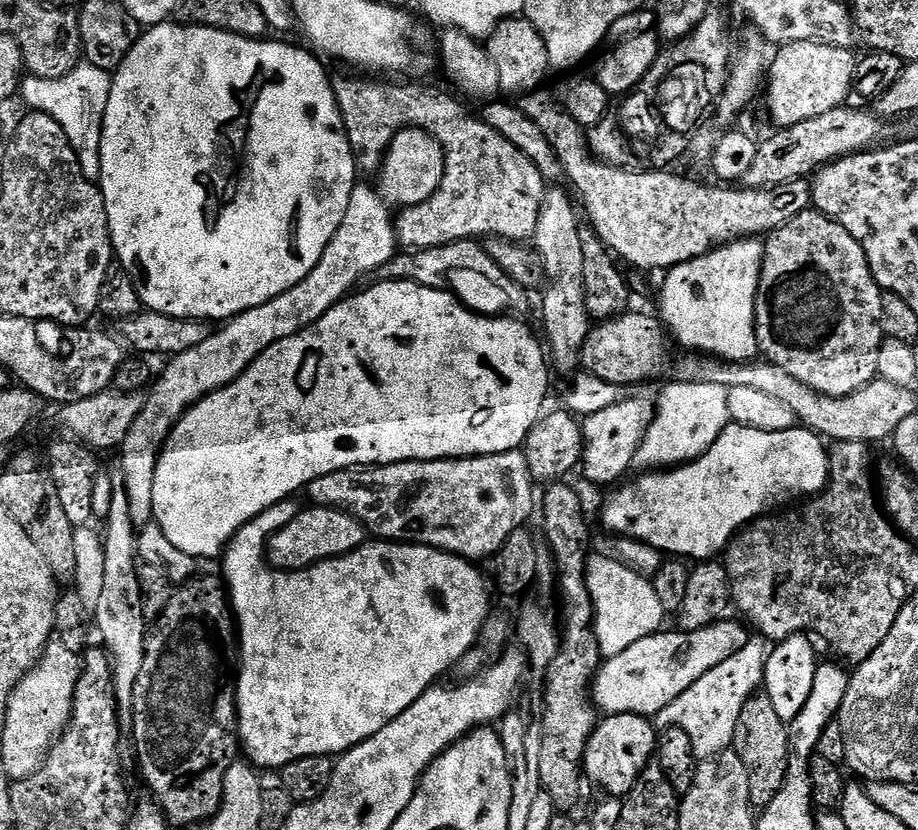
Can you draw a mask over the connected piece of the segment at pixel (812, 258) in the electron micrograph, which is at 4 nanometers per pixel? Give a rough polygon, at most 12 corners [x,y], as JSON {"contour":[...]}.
{"contour":[[805,210],[763,241],[756,347],[844,397],[877,379],[882,289]]}

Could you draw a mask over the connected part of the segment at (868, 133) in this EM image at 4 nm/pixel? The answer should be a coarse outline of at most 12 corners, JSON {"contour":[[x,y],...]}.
{"contour":[[841,106],[761,139],[747,187],[780,188],[871,149]]}

